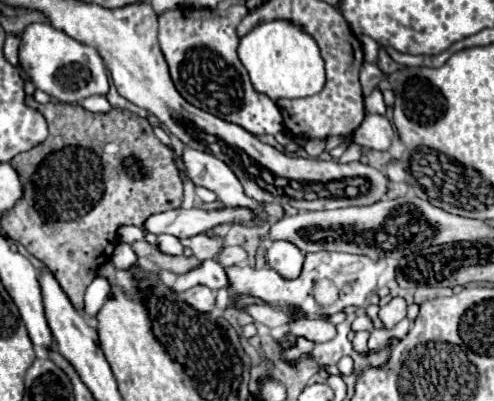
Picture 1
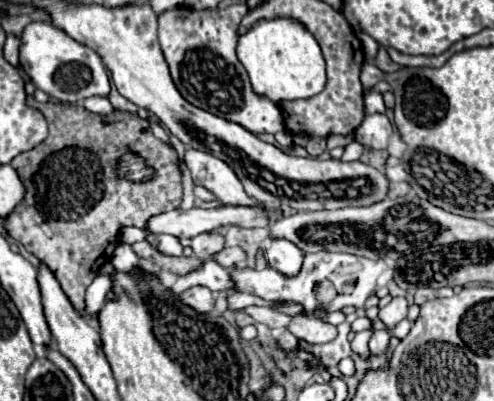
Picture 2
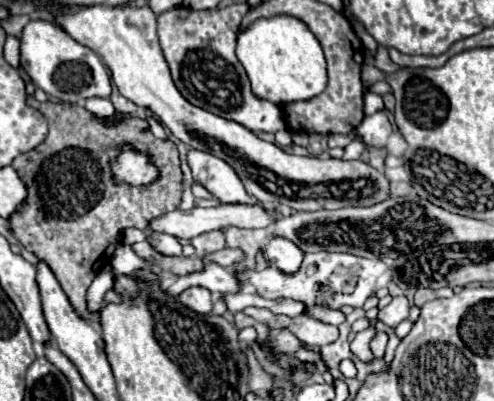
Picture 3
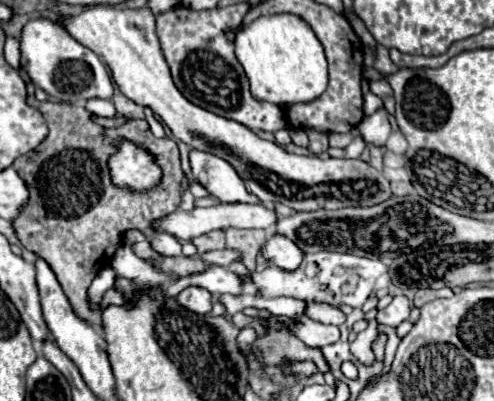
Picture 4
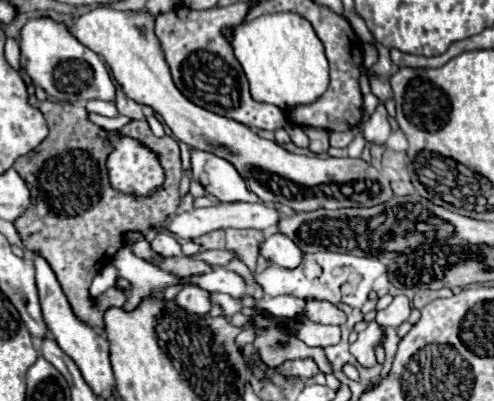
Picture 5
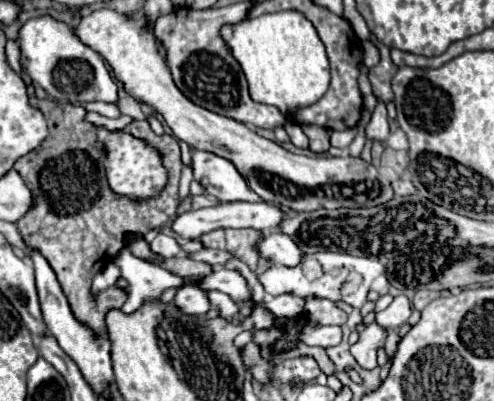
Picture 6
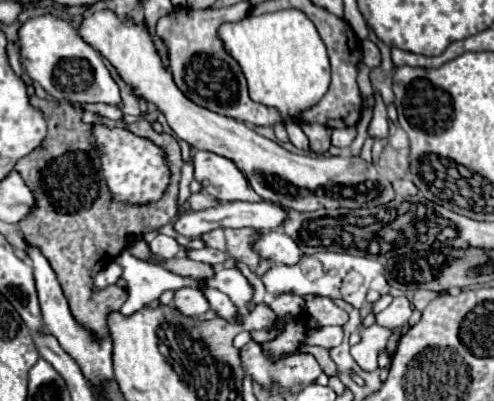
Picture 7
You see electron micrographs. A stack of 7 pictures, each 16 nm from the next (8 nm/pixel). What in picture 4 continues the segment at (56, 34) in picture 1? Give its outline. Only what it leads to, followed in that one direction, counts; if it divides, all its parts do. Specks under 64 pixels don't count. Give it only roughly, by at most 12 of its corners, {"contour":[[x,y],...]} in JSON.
{"contour":[[30,20],[20,66],[62,102],[112,98],[102,58],[52,20]]}

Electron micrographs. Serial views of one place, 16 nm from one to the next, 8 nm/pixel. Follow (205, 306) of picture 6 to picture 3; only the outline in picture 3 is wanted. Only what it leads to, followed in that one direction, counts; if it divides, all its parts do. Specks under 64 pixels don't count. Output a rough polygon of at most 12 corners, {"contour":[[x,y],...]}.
{"contour":[[200,286],[180,294],[180,302],[194,312],[212,312],[214,296]]}

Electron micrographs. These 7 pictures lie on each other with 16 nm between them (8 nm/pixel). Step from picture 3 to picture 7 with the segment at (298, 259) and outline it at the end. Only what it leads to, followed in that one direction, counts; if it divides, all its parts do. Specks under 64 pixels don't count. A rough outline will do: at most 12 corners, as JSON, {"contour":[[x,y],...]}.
{"contour":[[280,230],[262,232],[254,242],[260,258],[286,266],[302,256]]}

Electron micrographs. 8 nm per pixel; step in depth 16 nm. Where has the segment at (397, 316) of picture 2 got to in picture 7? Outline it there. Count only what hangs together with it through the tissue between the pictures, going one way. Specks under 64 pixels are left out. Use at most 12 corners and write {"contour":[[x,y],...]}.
{"contour":[[398,296],[386,310],[376,314],[384,328],[400,328],[412,308],[408,298]]}

